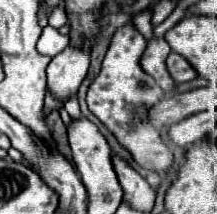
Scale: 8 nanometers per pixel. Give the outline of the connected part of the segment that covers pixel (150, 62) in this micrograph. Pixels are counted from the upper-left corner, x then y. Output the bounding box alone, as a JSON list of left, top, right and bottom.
[140,37,174,91]

